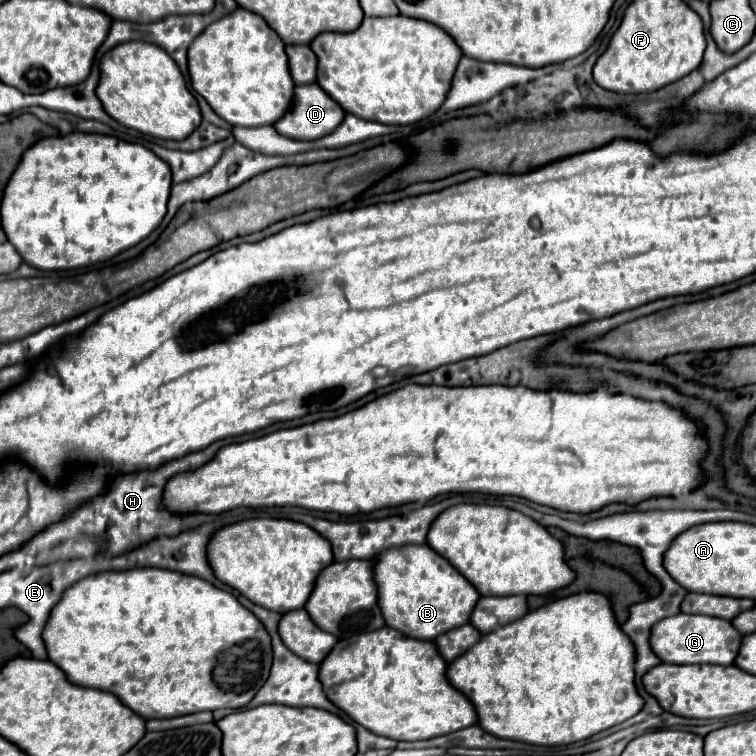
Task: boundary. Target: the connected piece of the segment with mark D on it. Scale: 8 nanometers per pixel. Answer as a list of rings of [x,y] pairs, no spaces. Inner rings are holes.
[[[318,84],[296,86],[296,104],[292,104],[292,112],[274,124],[274,128],[298,140],[316,140],[320,136],[332,134],[344,120],[346,112],[332,100]]]

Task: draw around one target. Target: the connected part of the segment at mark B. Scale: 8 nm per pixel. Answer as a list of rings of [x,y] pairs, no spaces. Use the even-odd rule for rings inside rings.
[[[430,546],[392,548],[392,552],[384,552],[384,556],[378,556],[376,558],[376,584],[380,584],[380,608],[384,608],[386,624],[418,640],[436,640],[440,634],[468,624],[472,610],[476,602],[480,600],[478,590],[446,558],[442,558]]]

